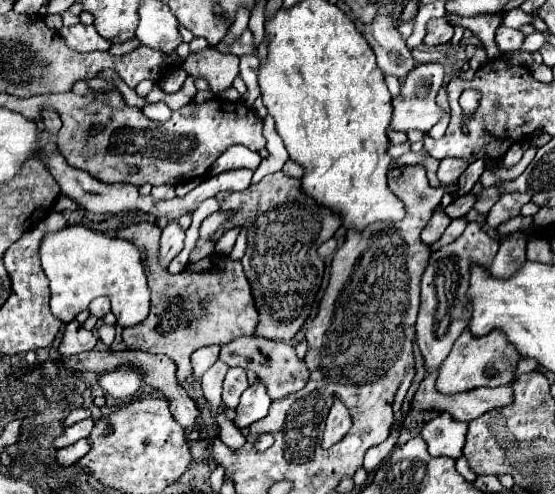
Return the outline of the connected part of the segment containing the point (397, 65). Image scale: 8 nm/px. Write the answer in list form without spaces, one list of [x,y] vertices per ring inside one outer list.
[[[377,17],[377,21],[365,25],[365,39],[375,51],[381,71],[385,75],[405,79],[407,73],[415,69],[415,59],[391,21],[391,17]]]

